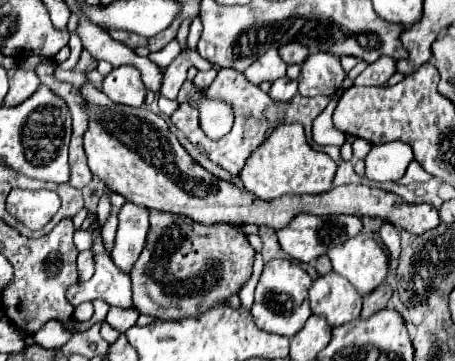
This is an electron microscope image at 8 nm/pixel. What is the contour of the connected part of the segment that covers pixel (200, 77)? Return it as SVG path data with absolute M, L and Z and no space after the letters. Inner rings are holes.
M212 68L209 71L199 71L195 76L193 83L199 88L208 88L217 76L218 71Z

